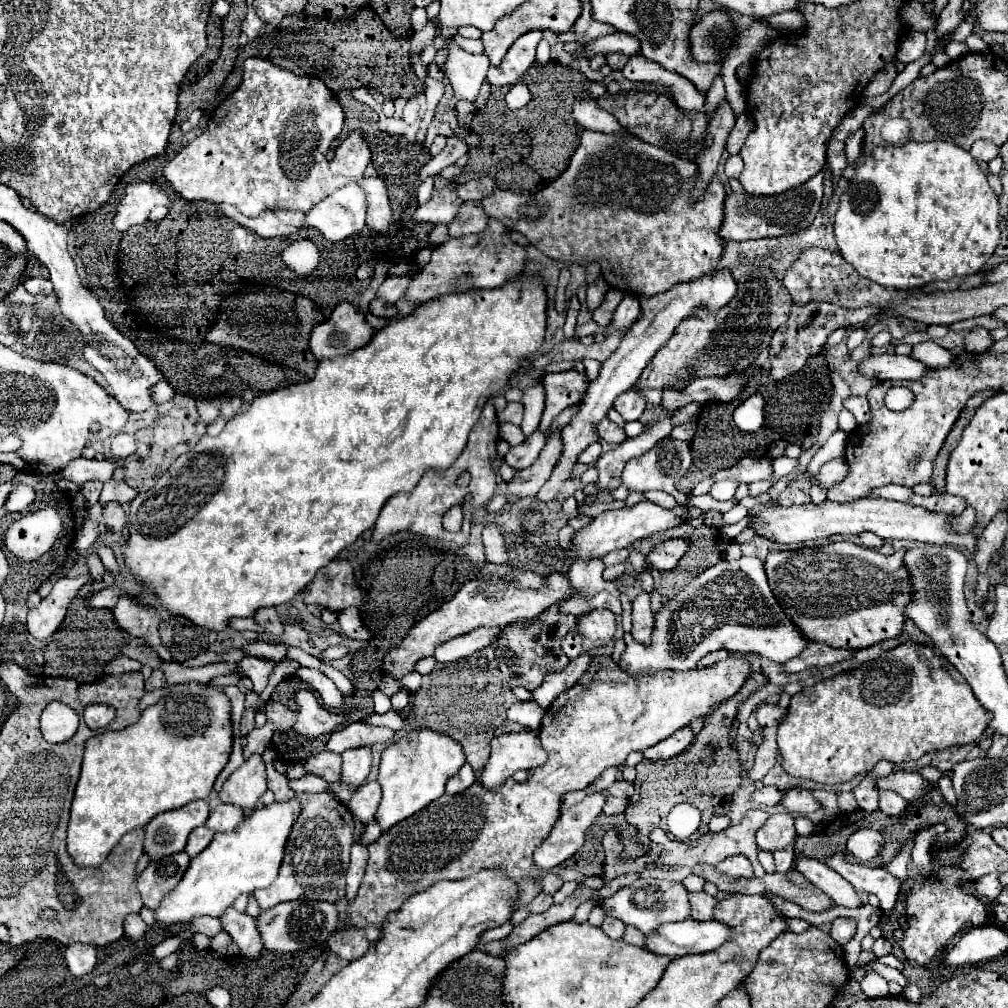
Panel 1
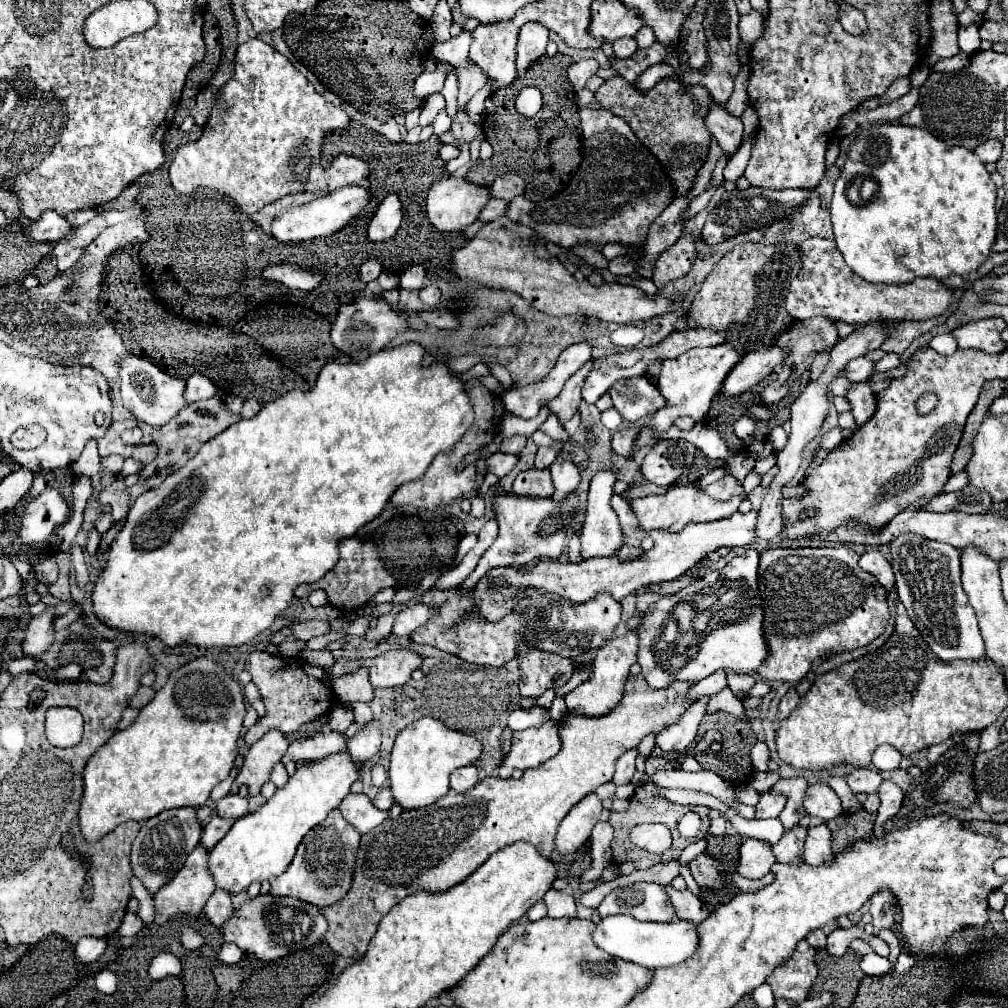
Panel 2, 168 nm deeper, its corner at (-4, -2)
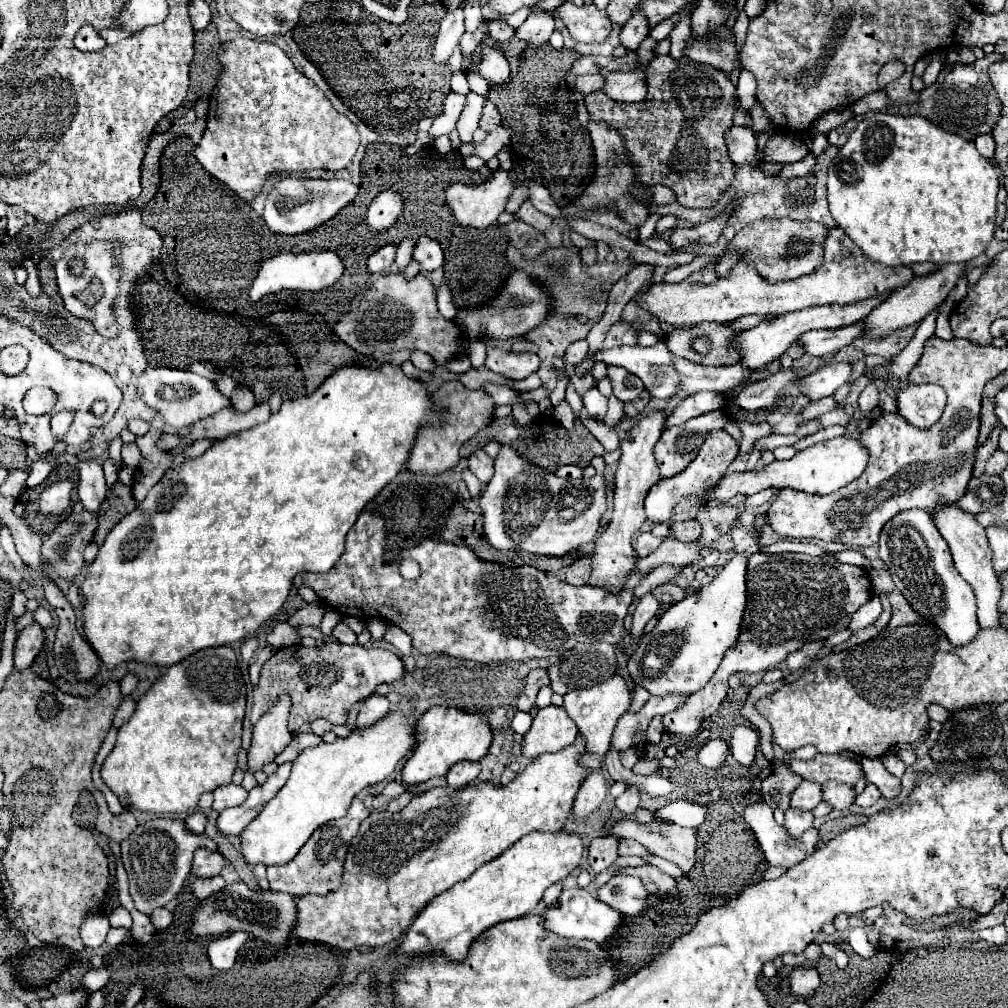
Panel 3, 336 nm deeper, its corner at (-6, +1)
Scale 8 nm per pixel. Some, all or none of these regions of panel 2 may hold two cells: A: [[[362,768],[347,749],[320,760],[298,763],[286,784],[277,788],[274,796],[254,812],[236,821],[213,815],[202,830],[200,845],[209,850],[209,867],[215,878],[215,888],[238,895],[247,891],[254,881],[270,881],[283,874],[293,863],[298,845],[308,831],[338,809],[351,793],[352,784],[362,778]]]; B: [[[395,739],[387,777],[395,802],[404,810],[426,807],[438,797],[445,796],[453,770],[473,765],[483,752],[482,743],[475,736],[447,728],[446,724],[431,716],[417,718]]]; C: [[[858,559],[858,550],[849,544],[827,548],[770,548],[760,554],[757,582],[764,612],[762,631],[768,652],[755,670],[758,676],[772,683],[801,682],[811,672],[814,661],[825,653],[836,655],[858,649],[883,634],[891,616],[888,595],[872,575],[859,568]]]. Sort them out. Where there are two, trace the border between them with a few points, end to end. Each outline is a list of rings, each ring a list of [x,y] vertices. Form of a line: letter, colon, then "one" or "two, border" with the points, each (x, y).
A: two, border (234, 820), (227, 832), (209, 851)
B: one
C: one

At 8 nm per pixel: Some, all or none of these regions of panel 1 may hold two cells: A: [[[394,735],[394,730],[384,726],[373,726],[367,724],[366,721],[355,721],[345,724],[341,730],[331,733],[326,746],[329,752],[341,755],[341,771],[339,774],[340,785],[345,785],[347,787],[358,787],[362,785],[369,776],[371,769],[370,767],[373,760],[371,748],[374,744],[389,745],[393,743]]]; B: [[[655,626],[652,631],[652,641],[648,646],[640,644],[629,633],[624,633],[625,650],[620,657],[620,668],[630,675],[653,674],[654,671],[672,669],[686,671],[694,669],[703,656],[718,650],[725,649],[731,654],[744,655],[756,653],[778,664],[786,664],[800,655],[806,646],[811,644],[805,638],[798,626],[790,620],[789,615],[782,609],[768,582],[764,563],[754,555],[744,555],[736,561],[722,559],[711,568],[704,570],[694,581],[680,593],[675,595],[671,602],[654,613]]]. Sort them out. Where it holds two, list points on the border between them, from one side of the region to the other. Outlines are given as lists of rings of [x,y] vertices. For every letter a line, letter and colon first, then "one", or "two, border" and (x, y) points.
A: two, border (370, 749), (366, 747), (350, 748), (341, 755)
B: one

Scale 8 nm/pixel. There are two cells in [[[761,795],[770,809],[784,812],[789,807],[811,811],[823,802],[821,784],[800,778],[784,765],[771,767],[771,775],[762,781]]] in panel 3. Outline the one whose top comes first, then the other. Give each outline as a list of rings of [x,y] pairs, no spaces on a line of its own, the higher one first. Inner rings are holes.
[[[772,766],[771,775],[766,777],[761,785],[764,803],[767,803],[770,809],[787,811],[790,807],[792,793],[802,781],[803,778],[792,773],[789,766]]]
[[[803,779],[800,785],[796,787],[794,793],[792,793],[790,807],[811,811],[820,802],[823,802],[821,784]]]

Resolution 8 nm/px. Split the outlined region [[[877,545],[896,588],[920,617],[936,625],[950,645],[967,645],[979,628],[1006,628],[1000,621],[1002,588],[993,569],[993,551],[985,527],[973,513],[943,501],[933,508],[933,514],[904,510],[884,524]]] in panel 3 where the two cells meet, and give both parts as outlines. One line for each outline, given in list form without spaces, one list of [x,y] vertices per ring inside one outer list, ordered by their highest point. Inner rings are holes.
[[[943,502],[933,508],[933,521],[938,528],[938,532],[945,544],[948,544],[951,552],[954,566],[960,572],[962,578],[970,584],[975,595],[977,603],[977,620],[981,629],[1006,628],[1006,625],[1000,621],[999,602],[1001,599],[1002,588],[999,575],[996,575],[993,569],[993,551],[988,542],[985,527],[976,518],[973,513],[964,512],[953,502]]]
[[[922,509],[904,510],[884,524],[877,545],[879,557],[892,574],[896,588],[920,617],[936,625],[950,645],[962,647],[979,634],[972,587],[954,566],[948,544],[938,532],[933,514]]]

